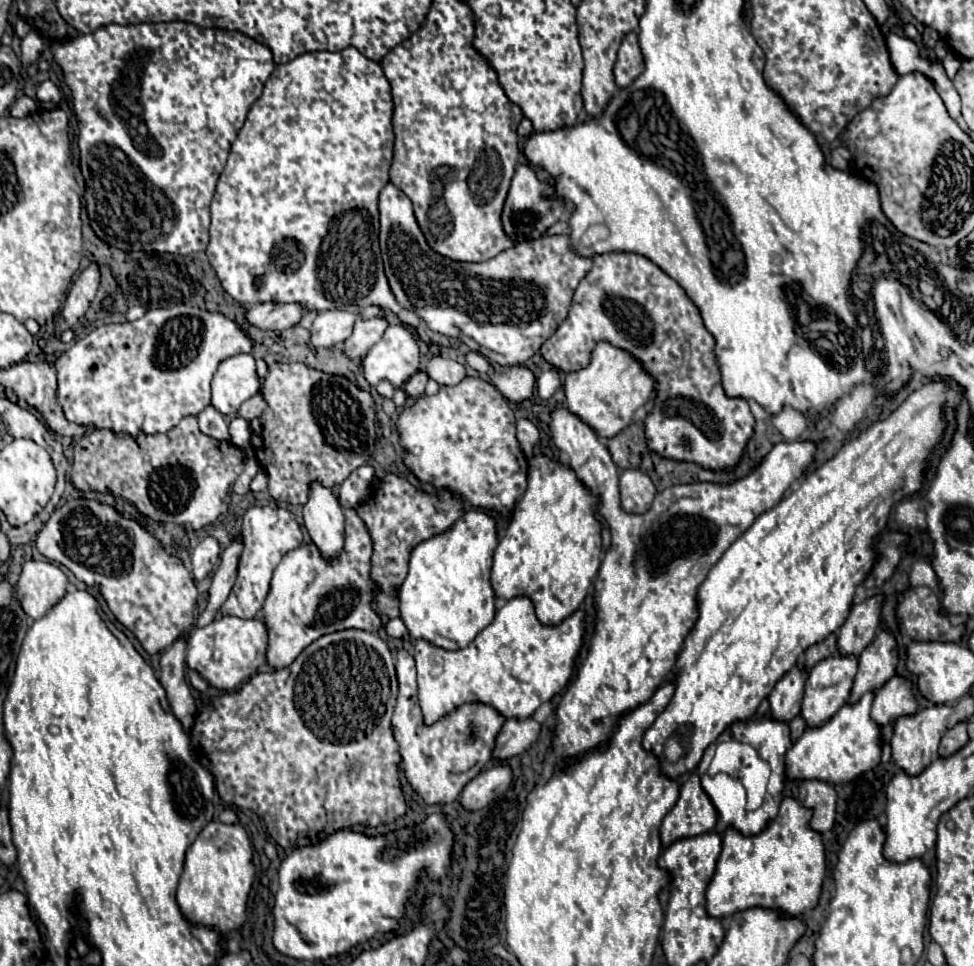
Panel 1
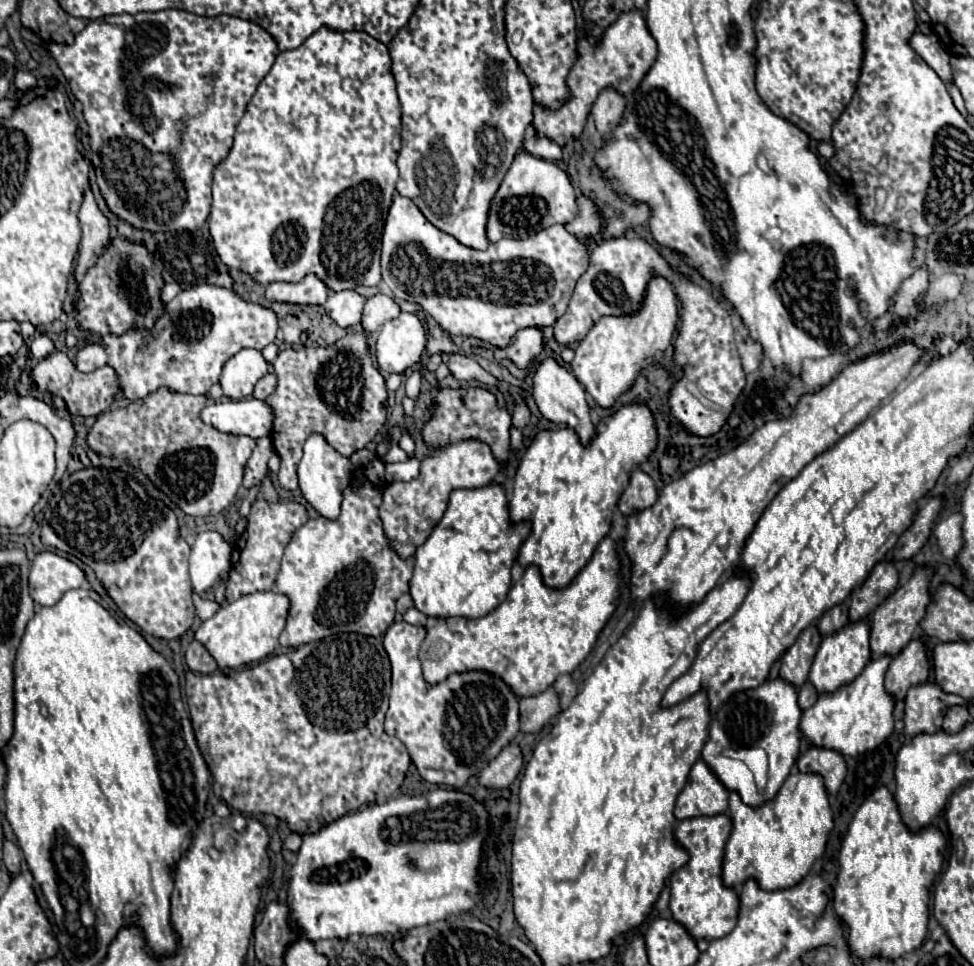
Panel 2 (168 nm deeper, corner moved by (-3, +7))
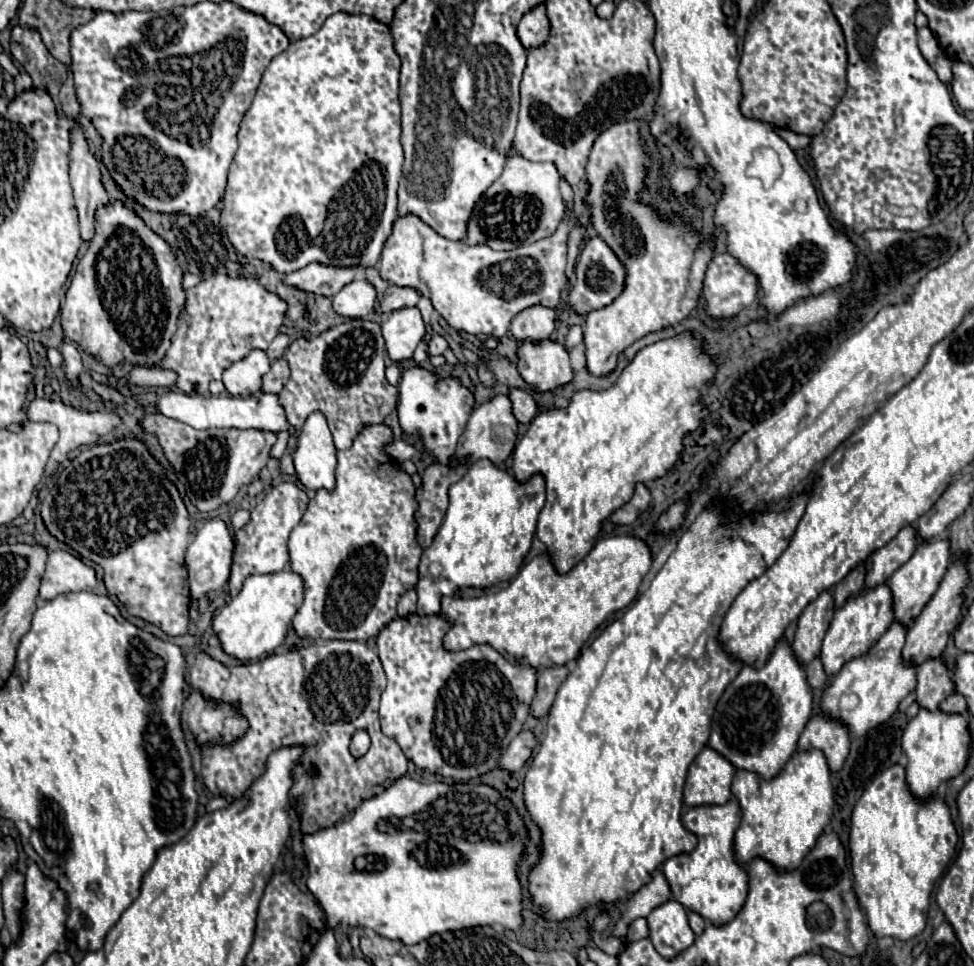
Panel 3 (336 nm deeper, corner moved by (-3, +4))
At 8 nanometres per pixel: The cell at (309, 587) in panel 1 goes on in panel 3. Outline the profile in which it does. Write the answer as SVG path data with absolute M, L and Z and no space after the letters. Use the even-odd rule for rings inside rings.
M383 423L365 425L349 449L337 451L337 481L333 491L319 489L309 501L299 525L291 531L291 569L305 581L305 601L293 619L293 629L299 637L375 639L377 633L395 619L399 597L417 585L417 565L423 549L417 543L415 485L401 465L385 451L393 441L395 435L391 427Z

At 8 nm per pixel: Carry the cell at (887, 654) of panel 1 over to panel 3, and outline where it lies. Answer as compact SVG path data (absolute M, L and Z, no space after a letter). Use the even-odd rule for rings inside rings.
M941 537L937 541L921 541L915 549L915 553L911 555L911 559L907 563L903 563L891 577L889 577L889 587L893 591L893 607L895 607L895 621L901 621L905 625L913 623L913 619L921 613L921 609L925 607L925 603L933 597L933 593L937 591L937 585L943 577L943 573L949 567L949 559L951 559L951 545L949 539Z

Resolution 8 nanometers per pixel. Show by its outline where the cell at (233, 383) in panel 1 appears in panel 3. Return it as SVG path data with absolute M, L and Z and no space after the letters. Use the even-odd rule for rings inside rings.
M255 349L239 363L233 363L223 373L227 391L235 397L249 397L261 391L261 377L269 371L269 357L265 351Z

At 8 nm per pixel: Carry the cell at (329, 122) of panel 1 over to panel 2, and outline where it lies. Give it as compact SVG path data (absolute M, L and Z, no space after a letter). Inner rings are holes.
M321 28L309 36L299 48L285 50L277 56L269 74L261 80L257 92L247 104L247 112L241 118L229 156L215 168L213 176L213 208L209 218L211 238L221 262L229 268L249 274L255 282L269 286L273 282L301 282L307 274L315 274L331 292L355 290L357 286L377 286L381 282L381 232L395 194L397 182L397 150L401 146L401 104L395 90L395 78L391 74L391 56L383 42L371 38L365 32L333 32Z

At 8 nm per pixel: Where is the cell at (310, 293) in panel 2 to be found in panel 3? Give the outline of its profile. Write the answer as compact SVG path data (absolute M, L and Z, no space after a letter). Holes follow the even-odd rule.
M311 263L305 269L289 273L285 277L285 283L299 287L303 291L333 297L339 293L339 289L343 289L347 283L355 279L357 271L359 267L331 267L331 265Z

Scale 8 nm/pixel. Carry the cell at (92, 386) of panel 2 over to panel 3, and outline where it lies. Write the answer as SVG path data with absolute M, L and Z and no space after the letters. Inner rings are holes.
M135 367L129 375L129 383L137 387L173 387L177 381L177 373L161 367Z

